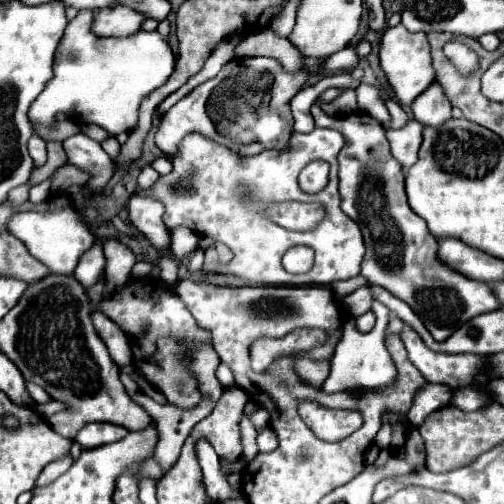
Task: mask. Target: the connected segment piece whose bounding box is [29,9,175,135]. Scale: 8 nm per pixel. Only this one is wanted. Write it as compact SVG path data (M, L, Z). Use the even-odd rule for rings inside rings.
M91 9L79 11L77 17L69 21L55 51L53 79L29 109L31 123L51 123L57 113L65 113L77 123L93 123L109 135L119 135L135 127L141 99L169 79L175 57L159 31L139 31L131 37L103 39L91 33L91 21Z

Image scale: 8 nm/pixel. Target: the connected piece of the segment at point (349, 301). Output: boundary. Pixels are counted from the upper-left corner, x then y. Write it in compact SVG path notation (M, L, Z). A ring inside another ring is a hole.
M359 287L359 289L355 289L351 295L347 295L343 301L349 313L354 318L357 318L359 315L363 315L363 313L370 311L373 297L371 297L371 293L369 293L367 287Z

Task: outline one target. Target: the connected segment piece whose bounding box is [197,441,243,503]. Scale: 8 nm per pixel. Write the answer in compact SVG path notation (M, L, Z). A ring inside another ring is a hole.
M207 441L197 443L197 457L199 457L199 465L203 469L203 483L205 483L211 499L221 503L227 499L241 499L243 497L241 489L235 489L229 485L227 473L223 473L221 461Z

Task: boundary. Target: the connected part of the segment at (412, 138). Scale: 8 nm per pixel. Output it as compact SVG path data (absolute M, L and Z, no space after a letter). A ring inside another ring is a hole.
M415 119L409 121L403 129L387 131L387 139L391 143L391 155L399 161L399 165L403 167L403 173L417 161L417 151L421 145L421 131L423 131L423 125L417 123Z

